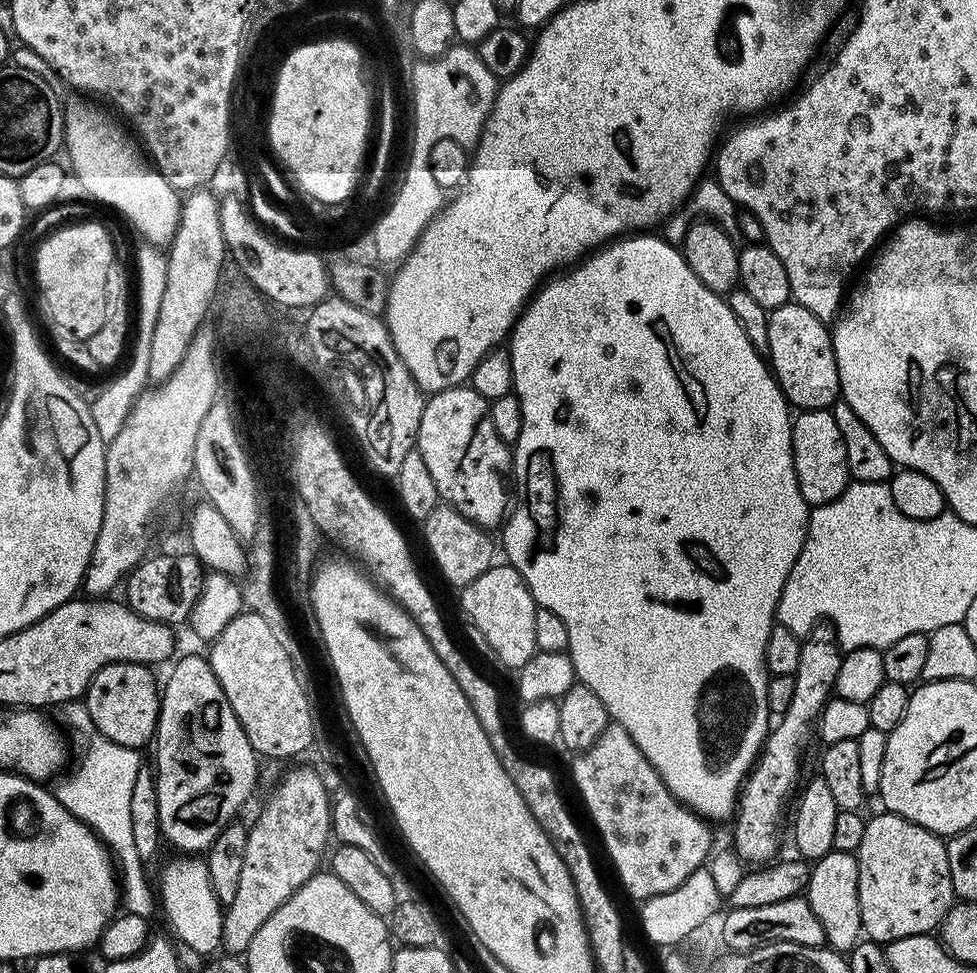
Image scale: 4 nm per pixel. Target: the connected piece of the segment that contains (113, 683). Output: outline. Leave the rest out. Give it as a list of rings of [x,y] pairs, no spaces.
[[[118,662],[102,666],[98,674],[88,683],[86,703],[88,713],[97,732],[101,732],[110,742],[118,746],[144,750],[153,743],[160,717],[161,685],[156,684],[156,676],[147,664]]]

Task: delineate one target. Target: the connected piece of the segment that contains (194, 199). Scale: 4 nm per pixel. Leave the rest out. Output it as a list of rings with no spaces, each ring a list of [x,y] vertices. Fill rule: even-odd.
[[[208,188],[196,189],[181,203],[179,225],[167,253],[166,288],[150,344],[148,378],[154,384],[167,381],[182,362],[222,278],[221,269],[228,255],[221,230],[219,199],[210,191]]]

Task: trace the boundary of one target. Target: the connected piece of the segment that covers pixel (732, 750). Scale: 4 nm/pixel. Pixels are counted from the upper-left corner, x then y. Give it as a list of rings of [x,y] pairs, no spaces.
[[[628,234],[599,250],[593,251],[587,258],[571,265],[567,270],[553,275],[551,279],[536,289],[531,300],[524,306],[523,312],[516,320],[510,333],[510,351],[512,353],[512,369],[514,370],[513,389],[522,406],[522,434],[518,434],[518,442],[514,445],[514,496],[524,500],[520,505],[509,511],[503,525],[504,552],[507,563],[511,564],[522,574],[524,585],[530,590],[537,605],[546,610],[554,610],[562,622],[566,622],[566,630],[570,634],[568,655],[574,662],[577,681],[585,684],[598,698],[602,698],[602,706],[606,706],[609,717],[615,723],[626,726],[626,734],[634,738],[638,750],[646,754],[646,758],[654,766],[654,770],[666,782],[674,798],[678,798],[686,807],[691,808],[698,816],[704,817],[709,822],[716,820],[733,819],[736,810],[736,801],[740,789],[744,787],[744,779],[752,771],[756,759],[760,757],[760,749],[764,746],[764,739],[770,731],[770,713],[768,710],[768,667],[764,664],[766,646],[770,638],[770,630],[777,623],[776,607],[782,598],[782,586],[786,586],[786,578],[798,558],[804,545],[806,530],[808,529],[808,514],[810,505],[802,498],[802,490],[798,490],[798,474],[794,470],[792,457],[792,422],[790,405],[780,389],[780,383],[773,376],[771,367],[766,363],[765,357],[750,346],[750,338],[746,338],[746,330],[734,318],[727,299],[721,293],[710,290],[690,270],[683,251],[677,245],[664,240],[660,234]]]

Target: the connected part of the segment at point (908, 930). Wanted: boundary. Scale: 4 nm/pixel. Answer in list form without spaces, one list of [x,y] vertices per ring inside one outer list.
[[[881,811],[881,816],[869,819],[866,834],[858,853],[858,906],[862,914],[863,935],[877,944],[886,945],[910,934],[932,934],[939,929],[944,915],[954,903],[950,886],[950,862],[946,862],[946,843],[935,832],[893,812]]]

